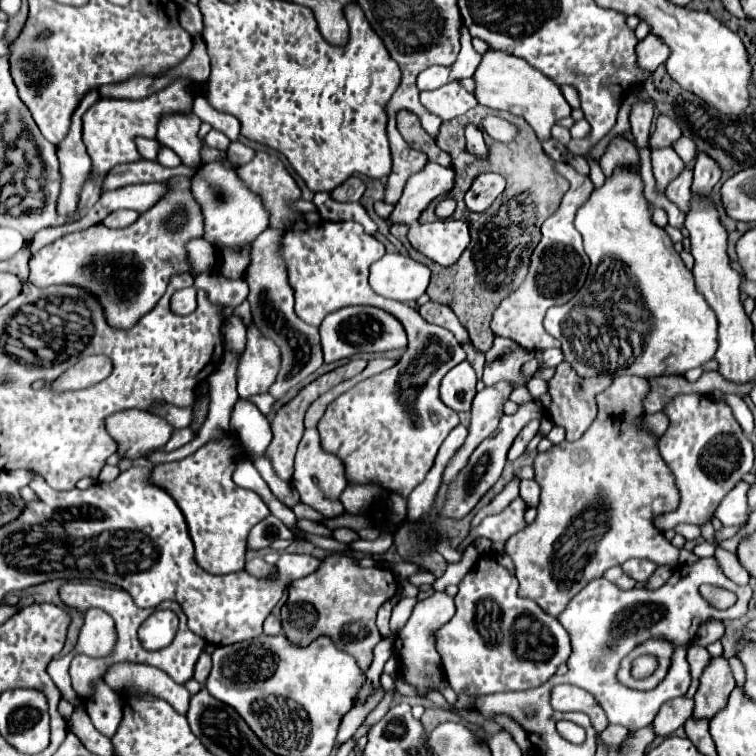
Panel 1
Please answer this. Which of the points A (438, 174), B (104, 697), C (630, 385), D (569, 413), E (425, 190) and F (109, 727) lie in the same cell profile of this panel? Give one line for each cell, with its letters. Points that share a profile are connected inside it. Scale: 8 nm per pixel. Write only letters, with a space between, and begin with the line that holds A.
A E
B F
C
D

